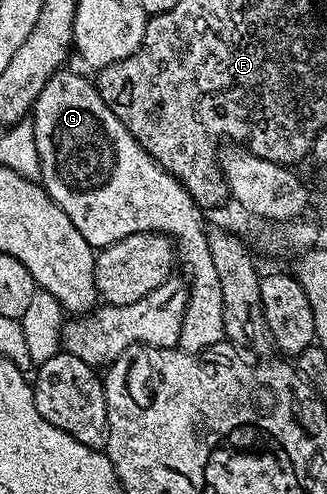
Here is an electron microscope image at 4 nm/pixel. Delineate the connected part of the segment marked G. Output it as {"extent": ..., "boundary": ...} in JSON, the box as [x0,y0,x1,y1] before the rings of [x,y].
{"extent":[30,68,224,352],"boundary":[[[61,68],[54,76],[50,76],[50,80],[46,80],[46,88],[42,88],[42,92],[38,96],[36,105],[30,115],[30,121],[34,128],[34,144],[38,148],[38,160],[41,162],[41,174],[39,181],[42,183],[44,191],[52,197],[54,204],[58,204],[58,208],[62,208],[62,212],[66,212],[66,216],[70,216],[70,224],[74,224],[74,228],[78,228],[78,232],[82,232],[82,236],[94,248],[103,248],[114,244],[118,240],[122,240],[131,234],[138,232],[150,232],[151,234],[167,234],[174,243],[175,253],[184,261],[183,273],[190,279],[190,293],[188,295],[188,307],[184,313],[184,323],[182,324],[182,332],[180,333],[180,346],[188,352],[200,352],[196,350],[204,350],[207,346],[212,346],[216,341],[224,338],[224,325],[222,324],[222,284],[218,280],[218,268],[214,268],[214,256],[210,252],[210,244],[208,243],[209,231],[204,230],[204,218],[202,208],[190,196],[190,192],[186,192],[186,188],[175,178],[170,172],[166,172],[150,155],[144,151],[142,144],[138,144],[138,140],[134,140],[134,136],[130,136],[130,132],[126,128],[126,124],[122,124],[122,120],[118,120],[118,116],[114,116],[114,112],[110,112],[110,108],[106,104],[106,100],[102,100],[102,96],[97,92],[95,85],[91,81],[88,82],[80,74],[75,74],[69,68]]]}

